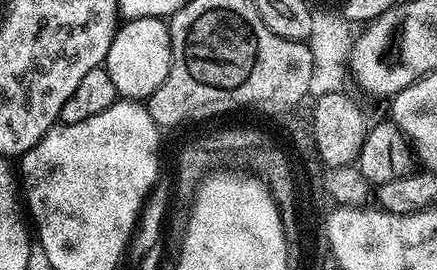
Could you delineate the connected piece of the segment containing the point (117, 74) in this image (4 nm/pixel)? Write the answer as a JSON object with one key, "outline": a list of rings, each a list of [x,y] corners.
{"outline":[[[129,18],[117,29],[104,66],[114,80],[117,95],[124,100],[146,100],[170,72],[172,45],[168,22],[162,18]]]}

